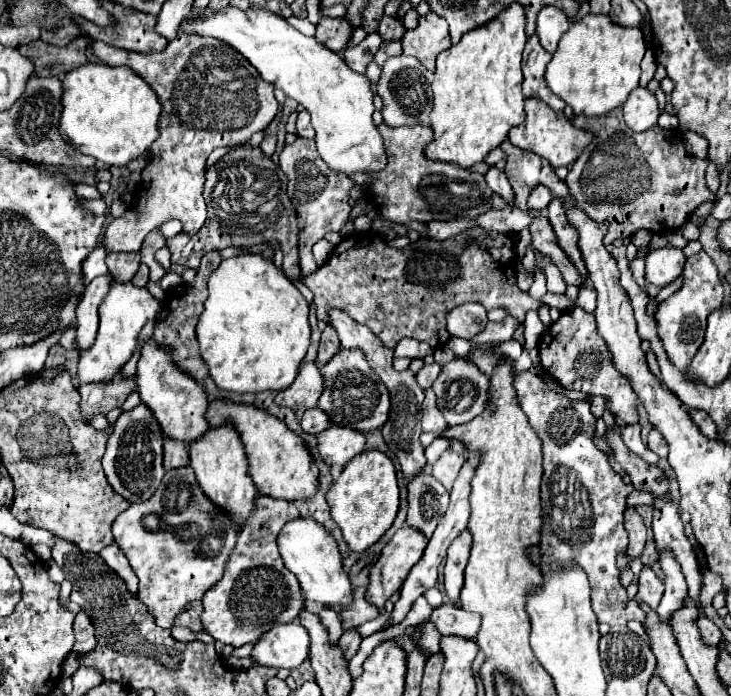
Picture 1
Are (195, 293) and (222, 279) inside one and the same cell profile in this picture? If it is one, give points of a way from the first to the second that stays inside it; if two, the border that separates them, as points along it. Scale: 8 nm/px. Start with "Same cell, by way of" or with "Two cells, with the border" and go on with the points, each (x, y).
Two cells, with the border (199, 348), (195, 328), (209, 295), (207, 288), (209, 278), (215, 270), (218, 270), (223, 260)

